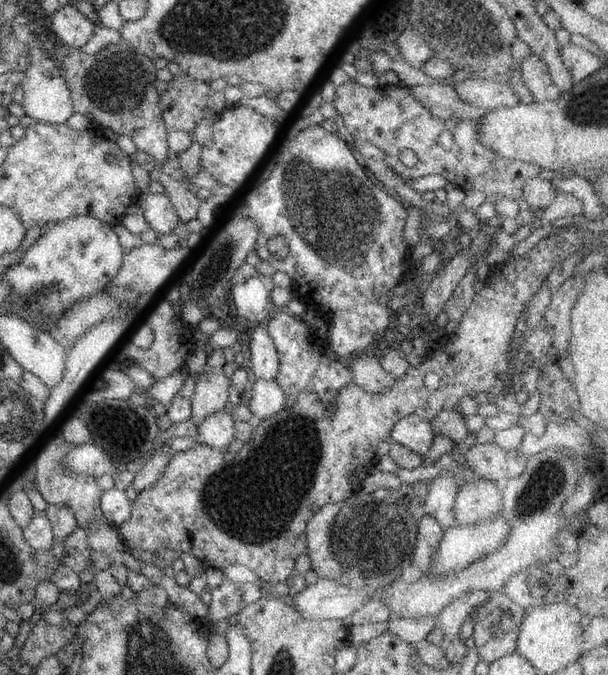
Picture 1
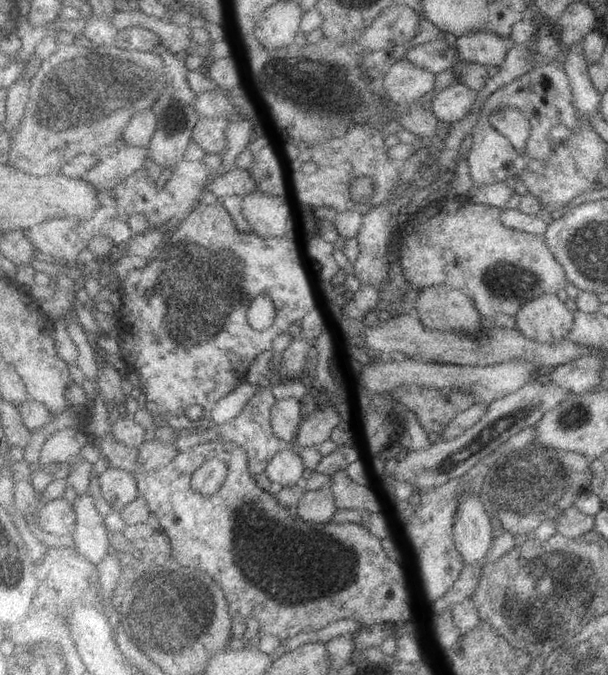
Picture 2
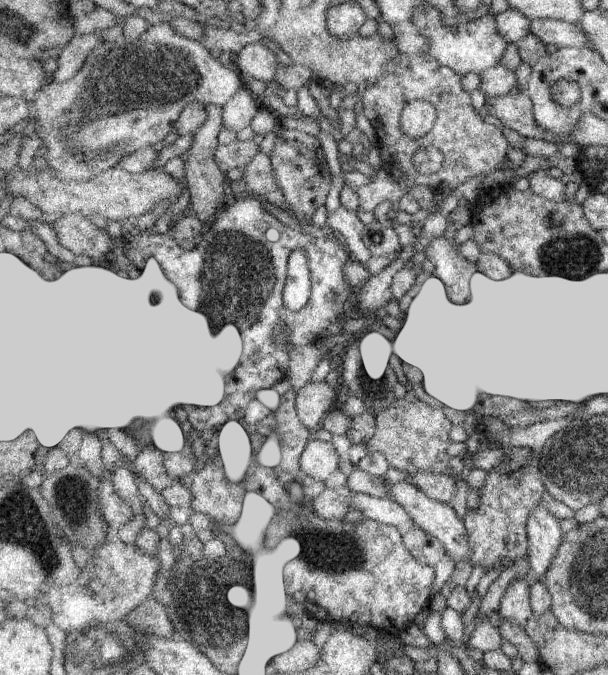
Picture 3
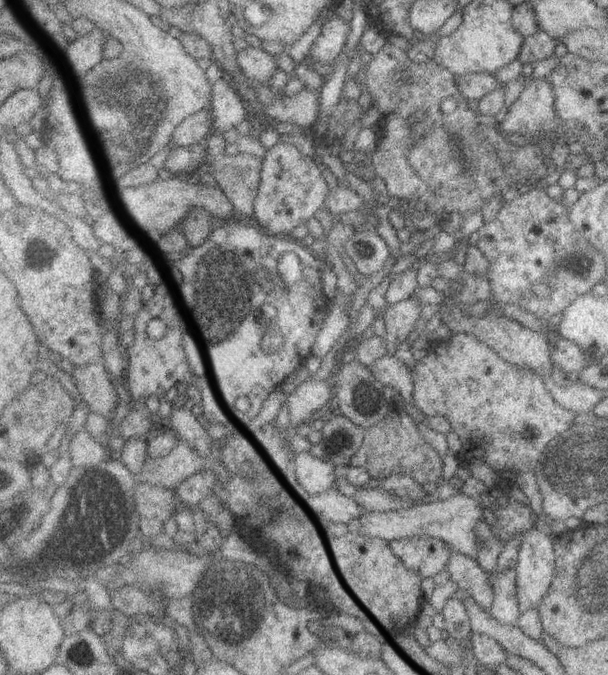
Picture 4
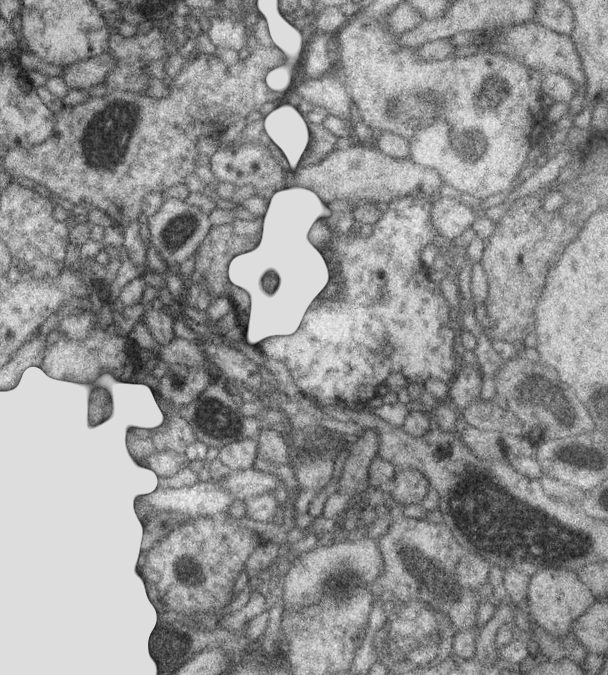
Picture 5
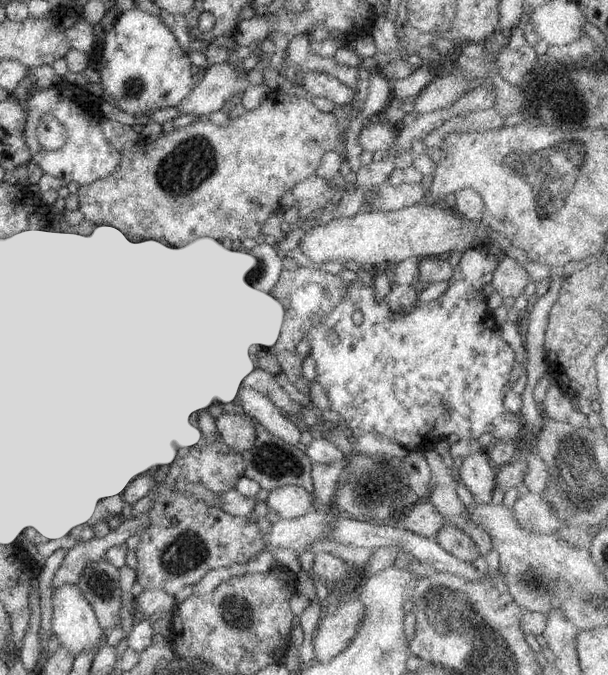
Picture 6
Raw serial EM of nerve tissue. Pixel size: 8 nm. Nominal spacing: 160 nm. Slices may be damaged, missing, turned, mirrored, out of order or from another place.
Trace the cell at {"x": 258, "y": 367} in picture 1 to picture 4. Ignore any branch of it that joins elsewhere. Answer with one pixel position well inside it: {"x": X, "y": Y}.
{"x": 314, "y": 394}

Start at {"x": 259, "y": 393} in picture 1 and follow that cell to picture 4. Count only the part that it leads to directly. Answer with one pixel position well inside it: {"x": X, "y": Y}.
{"x": 315, "y": 476}

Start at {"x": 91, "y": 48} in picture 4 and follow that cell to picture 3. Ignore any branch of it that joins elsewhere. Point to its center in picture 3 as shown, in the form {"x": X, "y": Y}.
{"x": 73, "y": 56}

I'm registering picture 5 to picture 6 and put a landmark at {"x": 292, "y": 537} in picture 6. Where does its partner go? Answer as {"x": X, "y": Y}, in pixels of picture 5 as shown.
{"x": 239, "y": 492}

